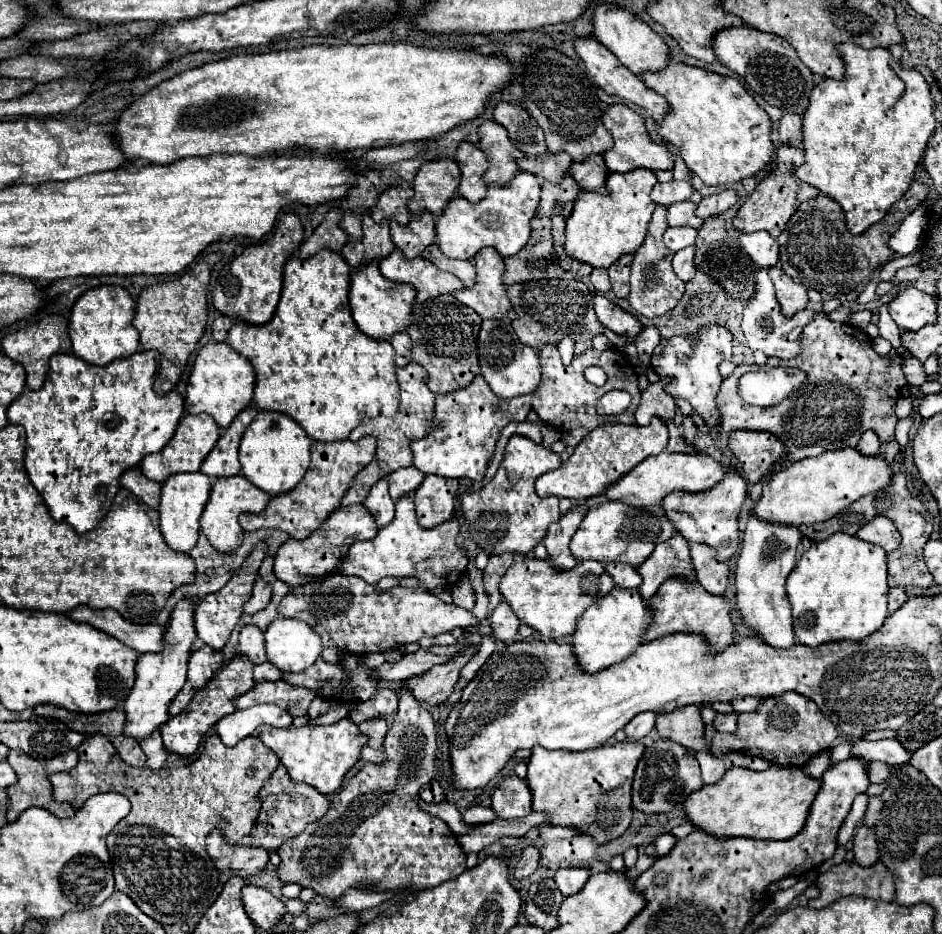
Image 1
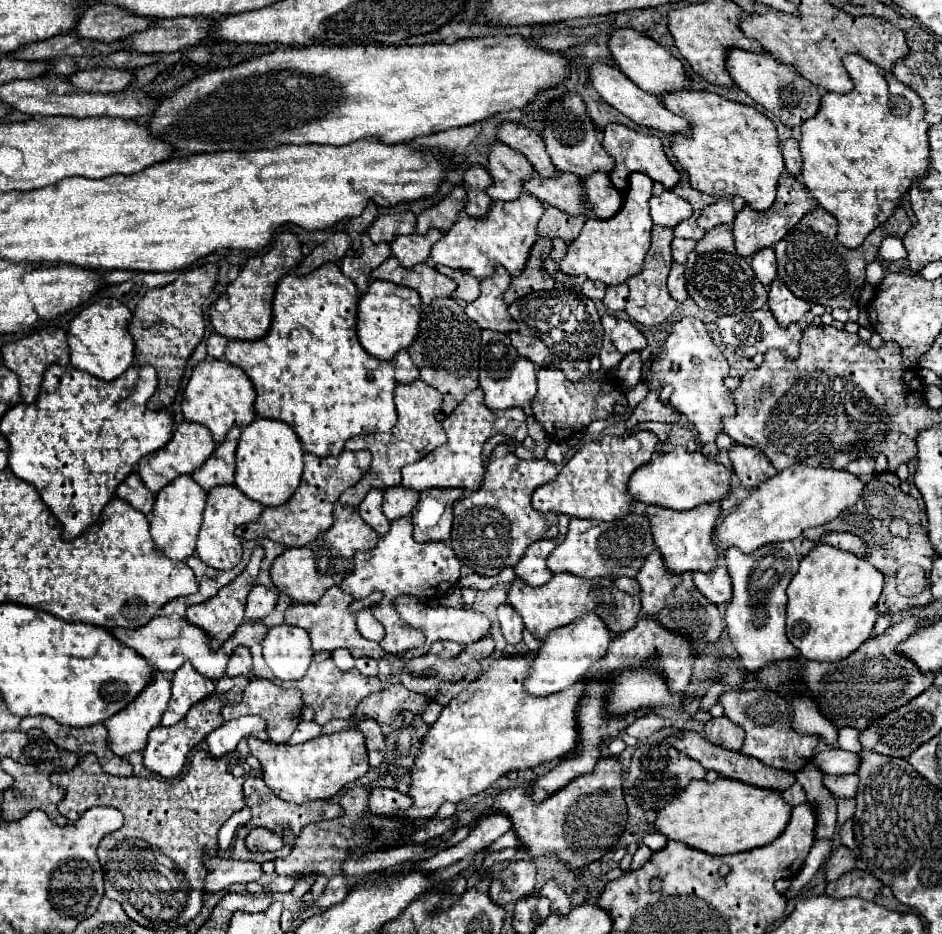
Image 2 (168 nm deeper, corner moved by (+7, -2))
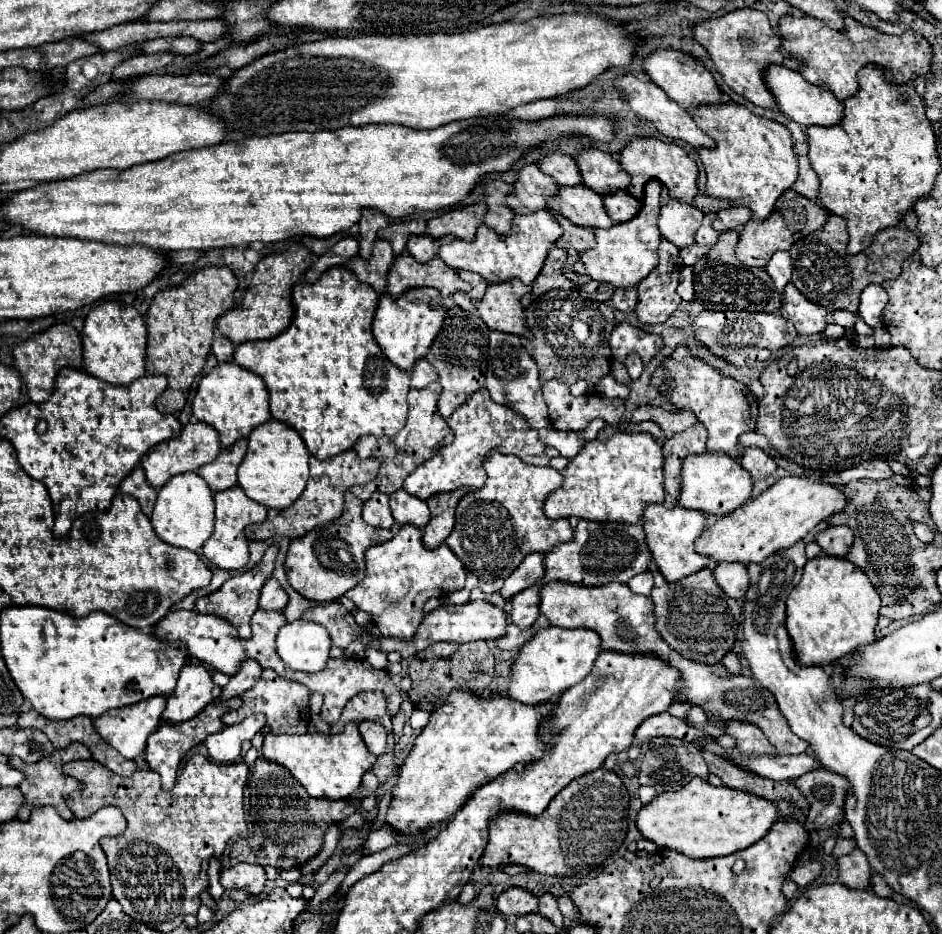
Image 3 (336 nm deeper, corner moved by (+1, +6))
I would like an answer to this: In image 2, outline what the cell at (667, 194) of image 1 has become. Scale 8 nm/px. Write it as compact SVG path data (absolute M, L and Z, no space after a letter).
M666 190L664 194L650 198L650 216L656 226L674 228L678 222L692 216L692 206L672 190Z

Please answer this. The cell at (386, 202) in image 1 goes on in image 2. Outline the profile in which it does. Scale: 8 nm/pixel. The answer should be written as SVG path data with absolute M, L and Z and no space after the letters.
M388 212L378 216L370 226L368 236L372 242L392 242L400 234L412 234L416 230L416 216L412 212Z

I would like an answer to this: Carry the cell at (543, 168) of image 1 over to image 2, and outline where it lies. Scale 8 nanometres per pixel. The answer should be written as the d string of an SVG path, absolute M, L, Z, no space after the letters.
M560 172L558 178L542 178L540 174L534 174L534 178L524 182L524 192L538 198L542 204L564 210L566 214L590 212L582 190L582 180L568 172Z

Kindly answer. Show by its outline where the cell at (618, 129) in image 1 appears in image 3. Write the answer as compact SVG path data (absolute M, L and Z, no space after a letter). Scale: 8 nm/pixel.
M634 136L630 138L628 146L622 148L620 152L620 164L622 168L632 176L630 186L628 186L628 194L632 194L634 198L642 198L644 196L644 184L650 178L660 180L672 196L692 204L692 198L696 196L696 178L698 178L698 166L696 162L692 162L688 158L688 154L684 152L684 148L680 148L678 144L672 142L662 142L658 138L642 138L642 136Z

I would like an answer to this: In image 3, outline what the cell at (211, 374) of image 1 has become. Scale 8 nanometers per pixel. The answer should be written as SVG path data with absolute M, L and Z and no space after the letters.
M236 362L216 364L198 384L198 392L192 400L192 414L196 420L214 426L220 434L222 446L232 446L236 440L246 438L256 426L268 422L268 390L260 376L244 370Z

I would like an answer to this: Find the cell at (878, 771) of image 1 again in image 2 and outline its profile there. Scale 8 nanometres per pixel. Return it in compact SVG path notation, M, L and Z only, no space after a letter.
M844 774L844 776L824 776L822 784L828 788L830 794L836 798L852 798L858 788L858 776L856 774Z

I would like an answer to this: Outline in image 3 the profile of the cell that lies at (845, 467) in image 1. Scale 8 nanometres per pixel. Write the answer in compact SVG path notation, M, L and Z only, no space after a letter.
M808 468L802 476L790 474L776 480L776 484L772 484L760 496L718 518L716 524L702 532L696 542L696 550L714 558L716 562L762 562L768 554L802 540L822 520L844 510L846 504L848 498L840 486L828 484L824 478L820 478L818 470Z

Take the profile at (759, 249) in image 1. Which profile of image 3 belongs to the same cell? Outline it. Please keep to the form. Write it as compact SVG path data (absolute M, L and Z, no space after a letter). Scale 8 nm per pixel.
M778 250L776 254L772 254L772 258L766 264L766 272L770 274L770 278L774 280L774 286L778 292L784 290L784 286L790 282L790 274L792 274L792 262L790 262L790 254Z

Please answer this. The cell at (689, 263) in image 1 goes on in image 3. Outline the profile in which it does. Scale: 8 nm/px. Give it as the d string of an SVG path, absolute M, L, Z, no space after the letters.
M684 266L680 272L680 284L678 284L678 296L682 300L694 300L694 286L692 286L692 268Z

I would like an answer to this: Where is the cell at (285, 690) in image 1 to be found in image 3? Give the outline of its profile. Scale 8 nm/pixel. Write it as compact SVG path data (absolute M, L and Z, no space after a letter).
M264 670L260 680L254 684L254 688L250 688L244 696L242 696L242 706L240 710L228 712L222 716L224 724L236 724L240 720L244 720L246 716L254 714L254 712L262 712L266 714L268 724L266 726L270 732L274 734L304 734L308 730L310 724L310 710L308 710L308 696L310 692L298 684L298 682L288 682L284 678L280 678L274 670Z

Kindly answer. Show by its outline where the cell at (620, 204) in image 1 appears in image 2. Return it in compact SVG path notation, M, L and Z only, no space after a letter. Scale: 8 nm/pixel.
M646 174L630 176L630 190L626 194L622 210L610 218L588 218L580 236L570 242L568 254L560 262L560 270L570 276L588 276L590 280L604 282L606 286L618 286L630 276L640 274L644 266L644 256L652 240L652 218L648 210L648 200L652 196L652 180Z

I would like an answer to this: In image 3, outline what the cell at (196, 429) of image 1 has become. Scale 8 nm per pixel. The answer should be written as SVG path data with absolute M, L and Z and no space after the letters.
M190 422L182 428L182 434L178 438L160 442L154 448L150 448L142 458L142 468L146 472L150 486L160 488L176 474L192 472L192 470L198 470L200 466L212 462L218 456L218 452L220 452L220 440L218 440L216 430L204 422Z

